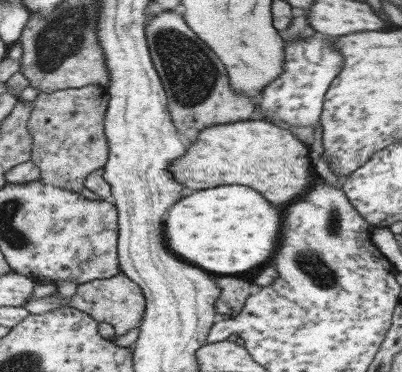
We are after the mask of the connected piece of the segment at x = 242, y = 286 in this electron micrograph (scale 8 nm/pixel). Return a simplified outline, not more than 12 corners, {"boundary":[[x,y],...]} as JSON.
{"boundary":[[215,278],[221,289],[213,310],[235,316],[259,292],[249,278]]}

